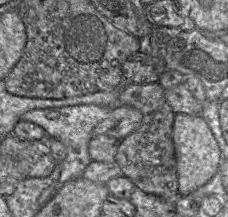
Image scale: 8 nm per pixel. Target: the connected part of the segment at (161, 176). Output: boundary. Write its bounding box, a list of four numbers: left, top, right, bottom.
[115,81,179,199]

